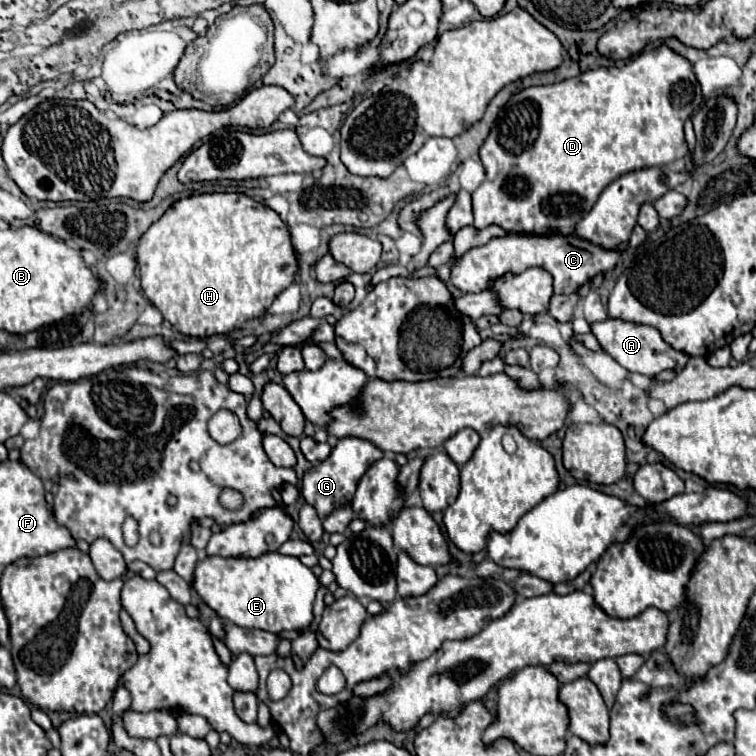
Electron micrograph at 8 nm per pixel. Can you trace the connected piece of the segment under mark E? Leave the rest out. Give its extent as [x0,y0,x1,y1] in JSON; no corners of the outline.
[193,553,319,633]

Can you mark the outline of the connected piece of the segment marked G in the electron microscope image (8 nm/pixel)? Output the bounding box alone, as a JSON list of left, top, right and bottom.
[303,437,383,519]

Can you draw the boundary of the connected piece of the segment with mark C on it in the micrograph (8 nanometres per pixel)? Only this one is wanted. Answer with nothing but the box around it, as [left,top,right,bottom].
[451,235,623,295]

